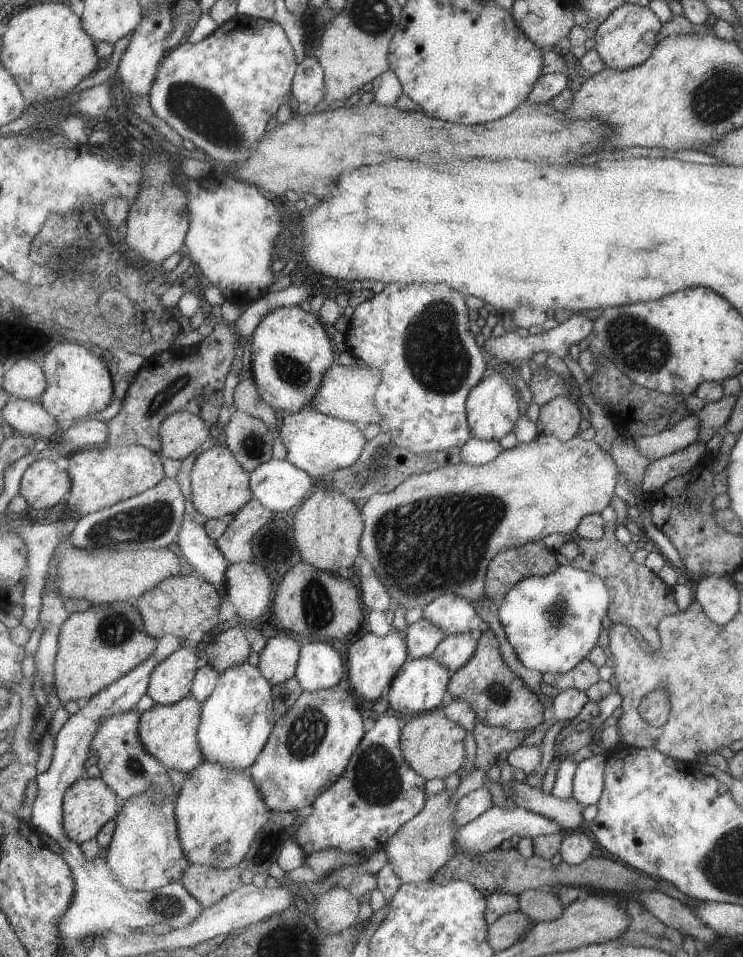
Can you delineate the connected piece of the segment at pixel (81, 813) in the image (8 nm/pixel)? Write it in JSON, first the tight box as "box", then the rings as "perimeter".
{"box":[64,777,121,845],"perimeter":[[[81,777],[74,782],[64,796],[64,827],[70,839],[82,845],[95,838],[101,828],[112,818],[117,817],[121,805],[118,794],[102,779],[102,777]]]}

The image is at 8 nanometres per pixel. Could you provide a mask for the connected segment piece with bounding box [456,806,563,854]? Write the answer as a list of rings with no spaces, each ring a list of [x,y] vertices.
[[[491,807],[487,812],[484,812],[479,818],[471,821],[469,824],[463,825],[462,829],[456,834],[461,852],[481,854],[487,851],[492,851],[501,846],[505,840],[513,838],[515,834],[518,837],[535,838],[535,836],[547,836],[553,833],[563,834],[563,830],[559,824],[549,820],[546,816],[537,814],[536,812],[527,810],[523,807],[499,808]]]

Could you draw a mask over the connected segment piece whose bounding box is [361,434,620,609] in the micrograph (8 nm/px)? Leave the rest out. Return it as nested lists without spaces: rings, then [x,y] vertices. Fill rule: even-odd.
[[[539,434],[530,443],[509,443],[495,460],[482,465],[463,462],[453,466],[441,466],[437,470],[425,474],[415,474],[415,476],[404,480],[395,490],[388,493],[374,494],[362,503],[361,509],[366,520],[366,527],[362,536],[361,561],[367,561],[372,572],[385,584],[392,600],[405,609],[415,608],[416,606],[423,609],[436,598],[448,594],[459,595],[475,603],[486,596],[488,568],[495,556],[499,555],[501,551],[514,549],[533,541],[542,541],[543,538],[553,533],[566,535],[570,532],[576,532],[584,516],[591,513],[600,513],[601,510],[605,510],[611,504],[611,496],[615,494],[619,471],[614,457],[611,454],[605,456],[603,448],[597,442],[583,440],[579,435],[571,440],[562,441],[556,436]]]

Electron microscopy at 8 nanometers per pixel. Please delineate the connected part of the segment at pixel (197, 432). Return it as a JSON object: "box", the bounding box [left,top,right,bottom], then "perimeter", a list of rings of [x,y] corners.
{"box":[160,411,209,460],"perimeter":[[[189,411],[170,414],[160,426],[162,456],[183,460],[199,450],[209,438],[209,424]]]}

